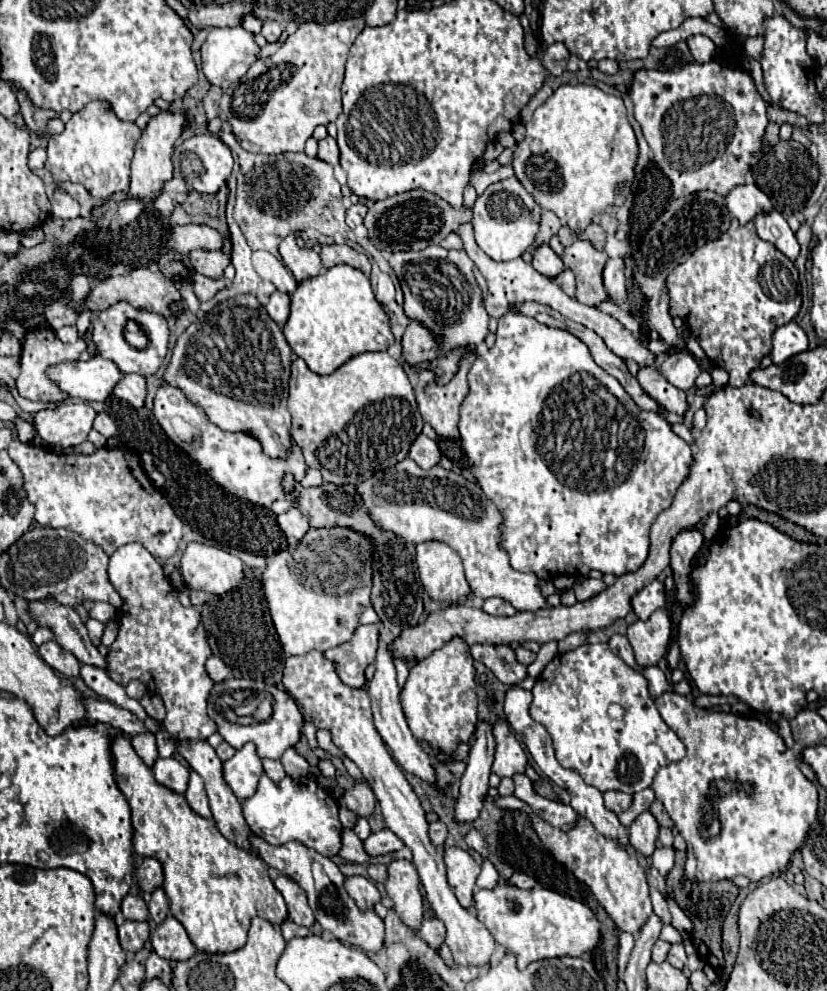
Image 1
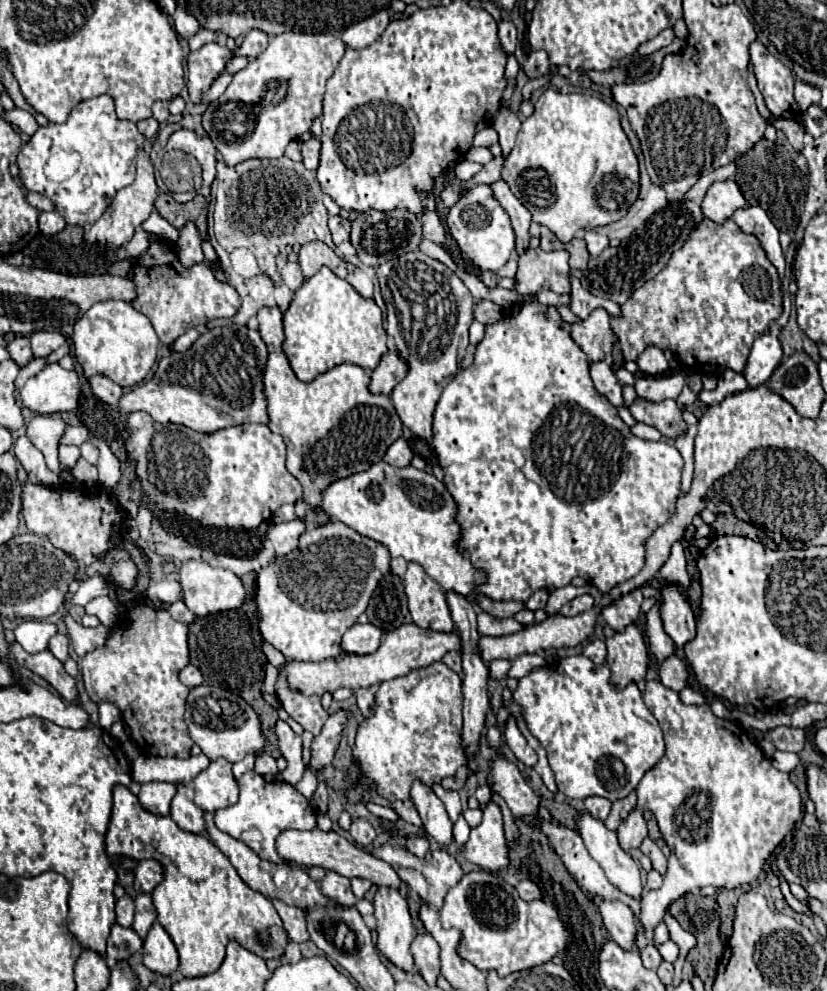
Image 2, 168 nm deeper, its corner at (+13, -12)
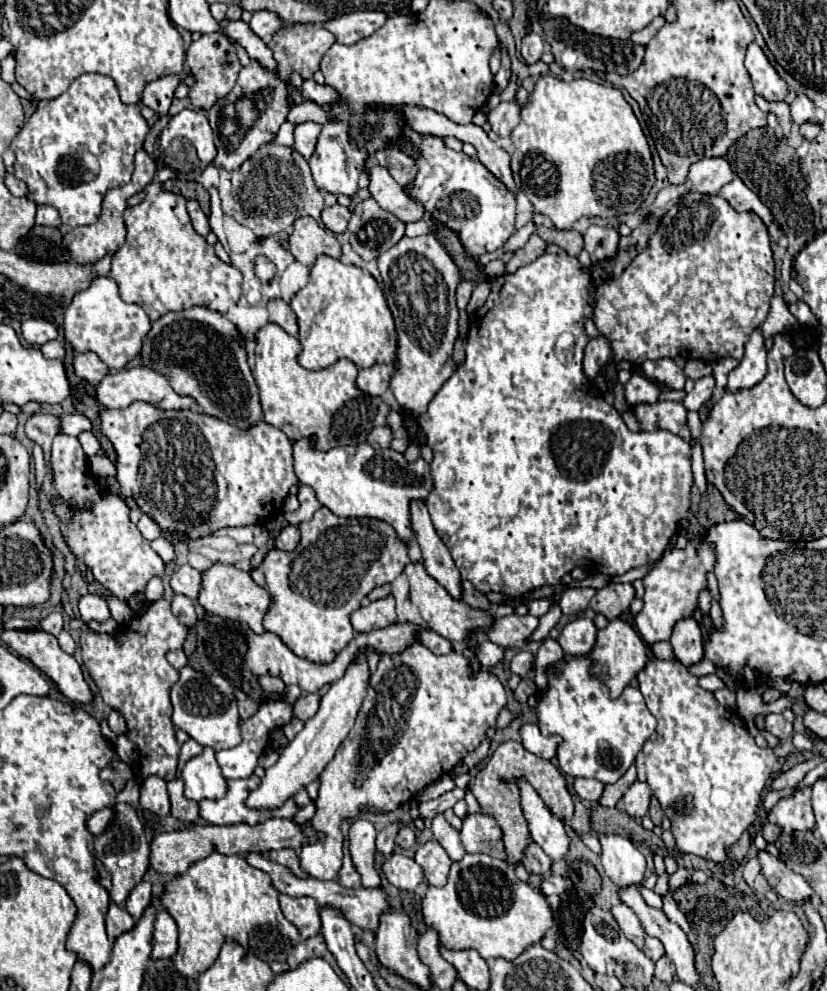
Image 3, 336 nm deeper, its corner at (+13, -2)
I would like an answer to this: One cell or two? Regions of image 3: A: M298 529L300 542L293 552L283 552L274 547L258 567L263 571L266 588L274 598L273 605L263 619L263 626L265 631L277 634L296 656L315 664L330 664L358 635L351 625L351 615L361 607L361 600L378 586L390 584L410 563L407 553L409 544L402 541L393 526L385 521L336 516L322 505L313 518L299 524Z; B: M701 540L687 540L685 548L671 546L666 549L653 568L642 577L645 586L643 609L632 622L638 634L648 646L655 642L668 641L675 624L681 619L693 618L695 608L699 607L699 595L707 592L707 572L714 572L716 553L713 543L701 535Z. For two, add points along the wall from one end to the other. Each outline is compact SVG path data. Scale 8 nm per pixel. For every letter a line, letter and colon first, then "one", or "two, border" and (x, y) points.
A: one
B: one

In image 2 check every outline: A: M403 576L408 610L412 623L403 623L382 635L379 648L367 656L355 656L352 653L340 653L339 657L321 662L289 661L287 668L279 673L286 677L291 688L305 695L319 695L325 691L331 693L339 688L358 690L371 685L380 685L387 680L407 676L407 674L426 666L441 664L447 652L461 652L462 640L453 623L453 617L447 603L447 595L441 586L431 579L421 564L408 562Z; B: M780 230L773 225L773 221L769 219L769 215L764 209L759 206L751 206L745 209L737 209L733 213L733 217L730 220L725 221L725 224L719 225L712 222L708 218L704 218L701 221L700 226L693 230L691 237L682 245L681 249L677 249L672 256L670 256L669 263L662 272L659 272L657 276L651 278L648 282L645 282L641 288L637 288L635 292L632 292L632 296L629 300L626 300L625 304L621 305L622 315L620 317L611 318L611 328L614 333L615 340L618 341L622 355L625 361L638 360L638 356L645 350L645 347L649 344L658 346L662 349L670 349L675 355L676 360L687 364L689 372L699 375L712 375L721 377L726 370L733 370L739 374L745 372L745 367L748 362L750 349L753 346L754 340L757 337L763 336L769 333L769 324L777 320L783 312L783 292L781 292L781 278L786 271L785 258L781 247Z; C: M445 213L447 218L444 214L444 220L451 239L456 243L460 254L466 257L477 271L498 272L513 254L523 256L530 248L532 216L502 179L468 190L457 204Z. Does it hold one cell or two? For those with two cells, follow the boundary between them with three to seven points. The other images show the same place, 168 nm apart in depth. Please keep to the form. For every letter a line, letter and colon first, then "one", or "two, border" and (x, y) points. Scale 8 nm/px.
A: two, border (412, 623), (436, 631), (456, 629)
B: two, border (730, 220), (742, 231), (750, 233), (756, 238), (766, 257), (781, 277)
C: two, border (490, 185), (497, 202), (509, 216), (515, 237), (515, 253)

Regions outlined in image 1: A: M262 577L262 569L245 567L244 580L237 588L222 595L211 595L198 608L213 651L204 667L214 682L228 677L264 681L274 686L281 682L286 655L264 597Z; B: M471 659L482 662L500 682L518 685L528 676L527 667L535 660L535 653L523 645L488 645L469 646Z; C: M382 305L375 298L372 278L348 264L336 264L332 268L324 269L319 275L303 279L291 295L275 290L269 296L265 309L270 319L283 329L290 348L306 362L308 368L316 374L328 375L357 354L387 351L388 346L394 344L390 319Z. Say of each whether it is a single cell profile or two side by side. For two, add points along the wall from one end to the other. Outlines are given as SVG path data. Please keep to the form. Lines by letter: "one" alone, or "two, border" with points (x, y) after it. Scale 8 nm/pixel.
A: two, border (213, 655), (215, 654), (222, 661), (231, 676)
B: two, border (514, 646), (512, 648), (514, 657), (520, 663), (527, 666)
C: two, border (291, 295), (289, 314), (283, 328)

